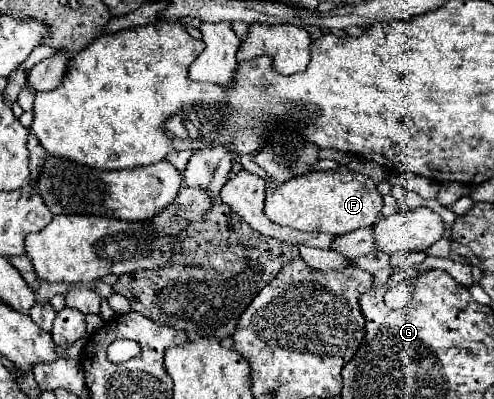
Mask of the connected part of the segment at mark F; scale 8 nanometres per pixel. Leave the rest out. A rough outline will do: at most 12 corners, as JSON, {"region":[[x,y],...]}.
{"region":[[345,166],[267,191],[265,215],[299,231],[375,225],[383,197]]}

